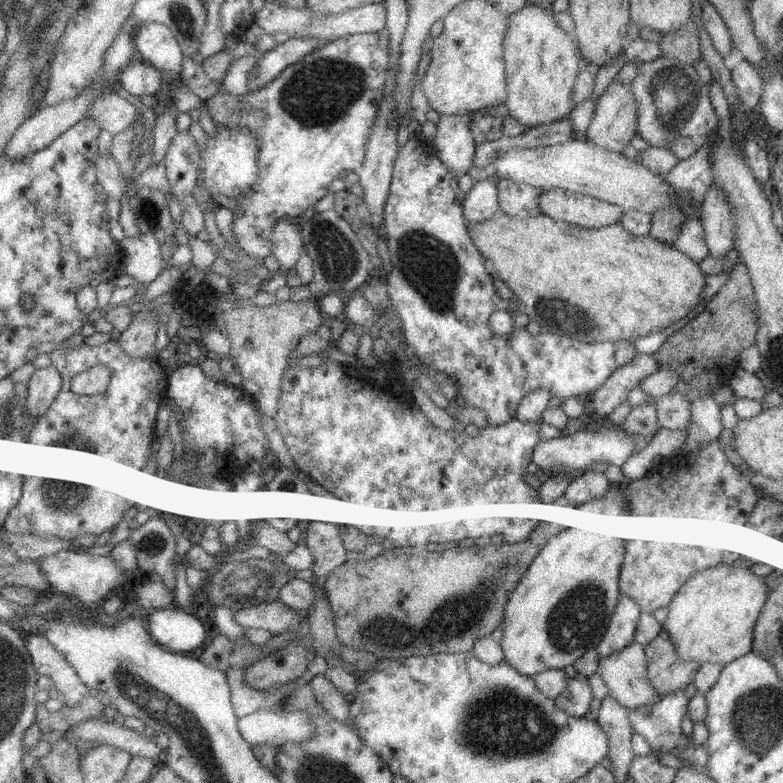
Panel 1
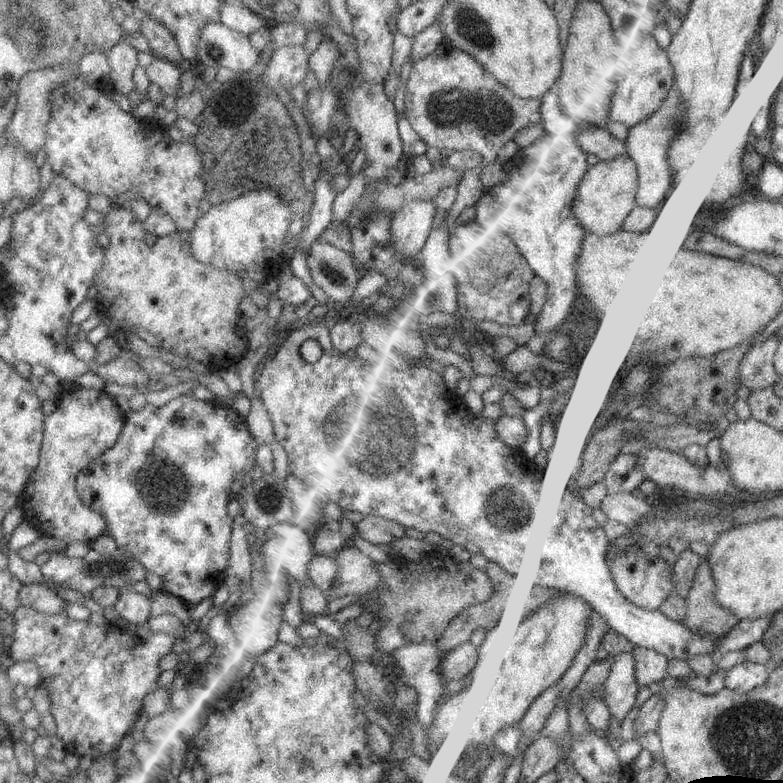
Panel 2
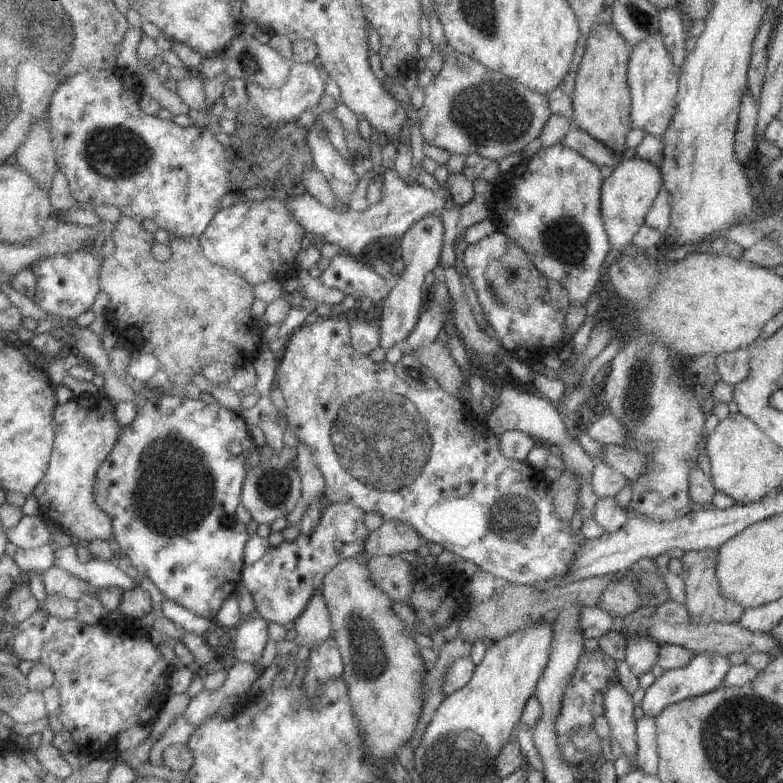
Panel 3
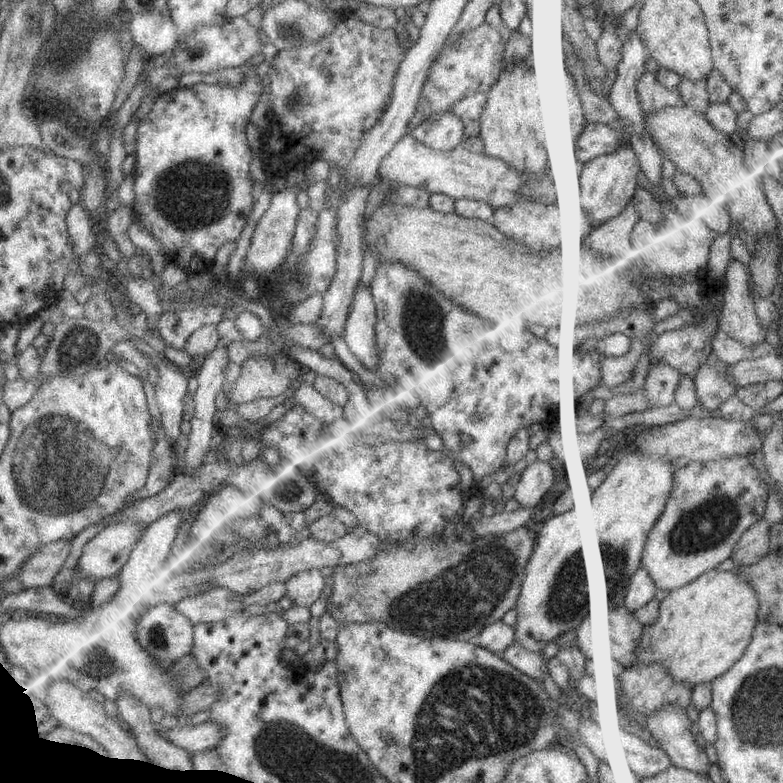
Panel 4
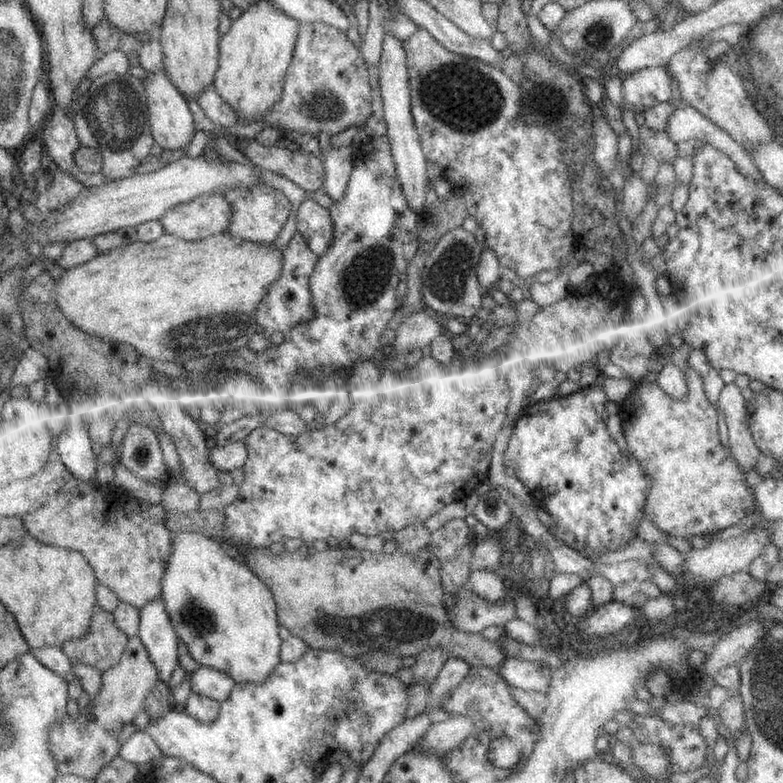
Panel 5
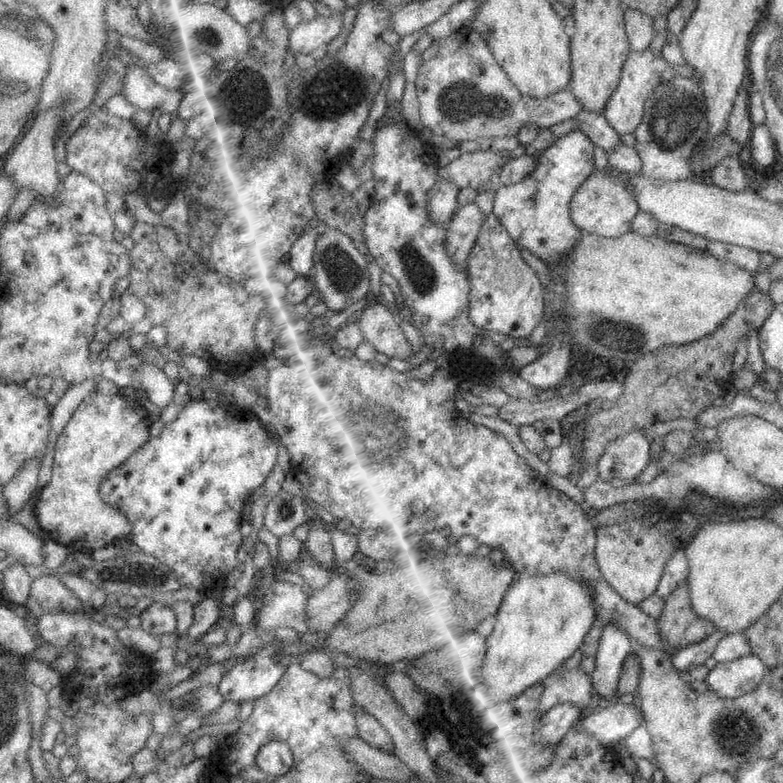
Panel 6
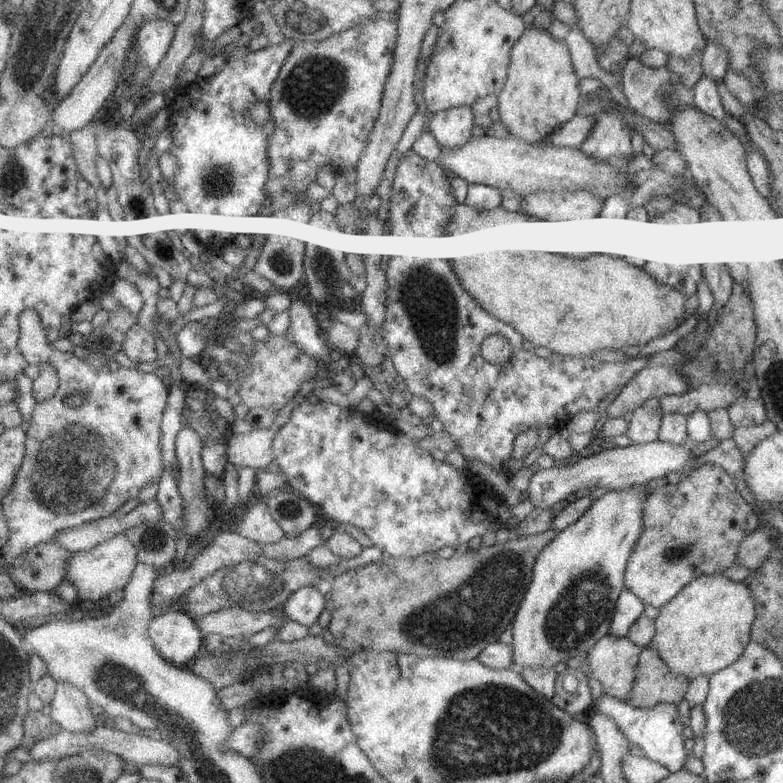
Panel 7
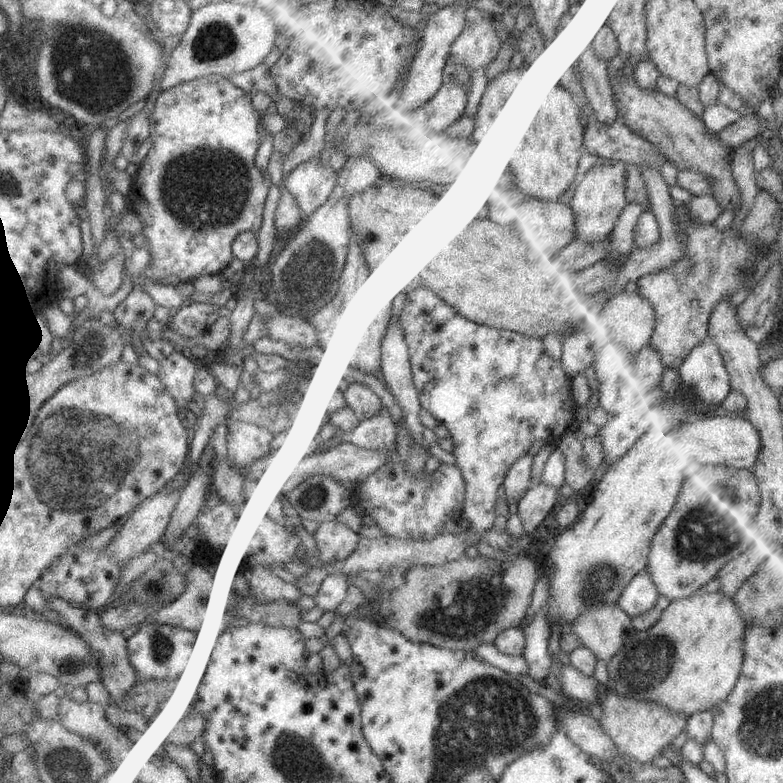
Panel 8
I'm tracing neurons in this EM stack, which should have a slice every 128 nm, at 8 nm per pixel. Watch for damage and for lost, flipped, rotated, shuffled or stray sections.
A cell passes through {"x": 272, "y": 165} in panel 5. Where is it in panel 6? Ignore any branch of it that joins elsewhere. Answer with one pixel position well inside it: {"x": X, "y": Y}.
{"x": 471, "y": 170}

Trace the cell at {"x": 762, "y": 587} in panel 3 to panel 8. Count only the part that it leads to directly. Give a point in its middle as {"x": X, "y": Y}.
{"x": 689, "y": 661}

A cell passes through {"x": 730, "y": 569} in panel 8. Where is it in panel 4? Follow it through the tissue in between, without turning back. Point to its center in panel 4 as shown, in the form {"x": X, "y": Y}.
{"x": 751, "y": 548}

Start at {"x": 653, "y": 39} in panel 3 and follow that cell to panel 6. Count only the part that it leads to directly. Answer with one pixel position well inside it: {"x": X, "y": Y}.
{"x": 642, "y": 72}

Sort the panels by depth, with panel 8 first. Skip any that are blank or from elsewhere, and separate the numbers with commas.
8, 4, 7, 1, 5, 6, 2, 3

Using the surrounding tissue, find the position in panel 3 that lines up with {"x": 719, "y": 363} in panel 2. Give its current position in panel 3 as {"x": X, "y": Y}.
{"x": 706, "y": 362}

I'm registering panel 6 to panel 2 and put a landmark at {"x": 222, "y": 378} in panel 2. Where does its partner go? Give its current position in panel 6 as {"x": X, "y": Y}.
{"x": 237, "y": 385}

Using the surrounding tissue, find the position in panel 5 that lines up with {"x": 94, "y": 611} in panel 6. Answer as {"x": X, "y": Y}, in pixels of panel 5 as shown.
{"x": 684, "y": 606}

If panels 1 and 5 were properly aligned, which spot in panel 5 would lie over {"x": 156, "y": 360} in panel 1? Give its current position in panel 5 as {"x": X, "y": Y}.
{"x": 621, "y": 373}

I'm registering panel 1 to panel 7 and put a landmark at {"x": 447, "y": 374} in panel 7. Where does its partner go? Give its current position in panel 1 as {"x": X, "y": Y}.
{"x": 449, "y": 349}

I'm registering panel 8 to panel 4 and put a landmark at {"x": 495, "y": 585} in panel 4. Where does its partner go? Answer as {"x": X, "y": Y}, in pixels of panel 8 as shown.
{"x": 506, "y": 594}

